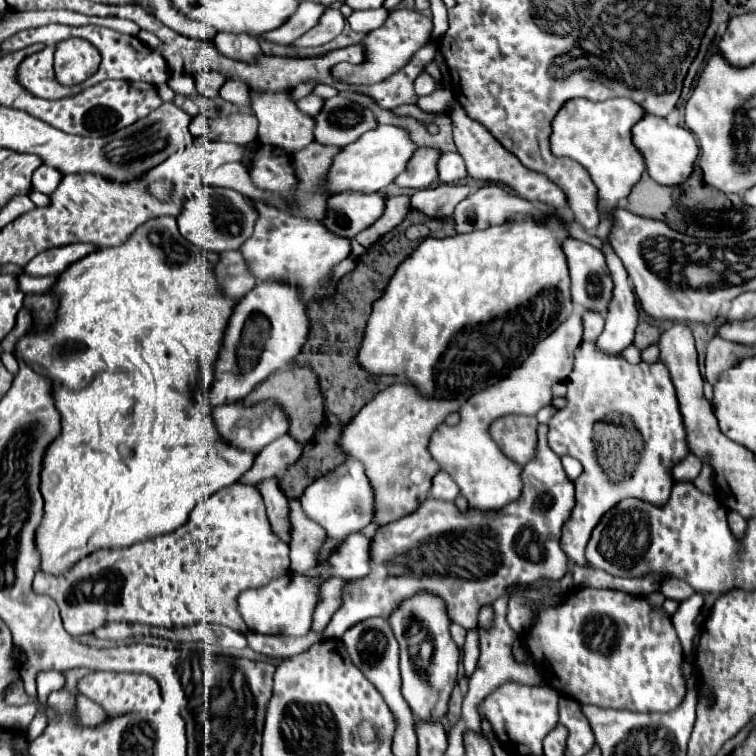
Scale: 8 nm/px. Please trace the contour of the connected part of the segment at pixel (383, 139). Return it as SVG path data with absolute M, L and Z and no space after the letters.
M378 125L376 129L360 135L348 147L342 147L340 153L332 159L332 165L326 173L326 183L320 187L326 195L344 193L344 191L360 191L360 193L374 193L386 185L390 185L398 173L406 169L406 161L416 151L416 145L410 141L408 133L400 127L392 125Z

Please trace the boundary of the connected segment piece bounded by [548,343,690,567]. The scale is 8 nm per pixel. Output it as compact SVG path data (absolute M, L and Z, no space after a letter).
M580 343L576 349L576 365L568 377L568 403L548 423L548 443L554 453L566 453L576 457L584 465L584 473L574 481L576 505L562 527L560 547L574 565L588 565L584 549L590 533L600 517L612 509L624 497L638 497L652 505L664 505L672 489L672 465L690 455L684 423L680 419L680 407L676 407L676 389L662 361L632 365L618 355L602 355L594 343Z

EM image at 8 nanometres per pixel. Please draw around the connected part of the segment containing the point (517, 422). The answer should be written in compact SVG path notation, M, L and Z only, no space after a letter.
M504 415L490 425L490 435L506 457L524 467L536 457L536 427L536 417Z

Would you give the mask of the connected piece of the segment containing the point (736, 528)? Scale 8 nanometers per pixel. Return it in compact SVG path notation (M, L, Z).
M728 511L728 523L730 523L730 529L734 531L734 535L742 535L746 529L746 519L736 511Z

